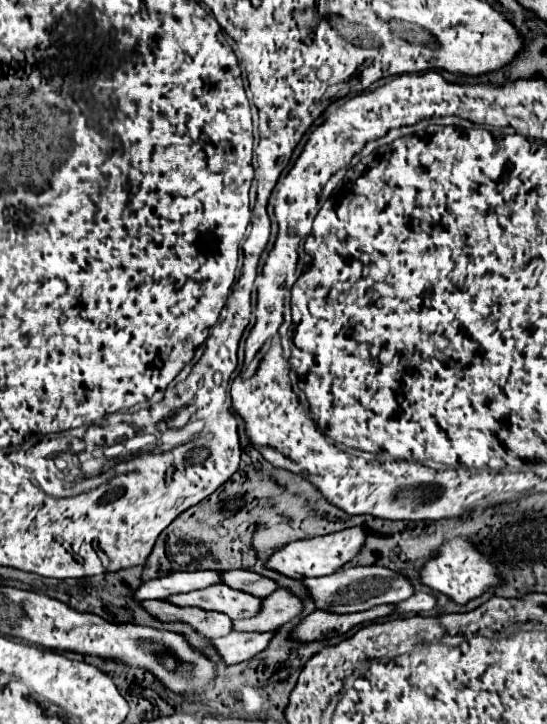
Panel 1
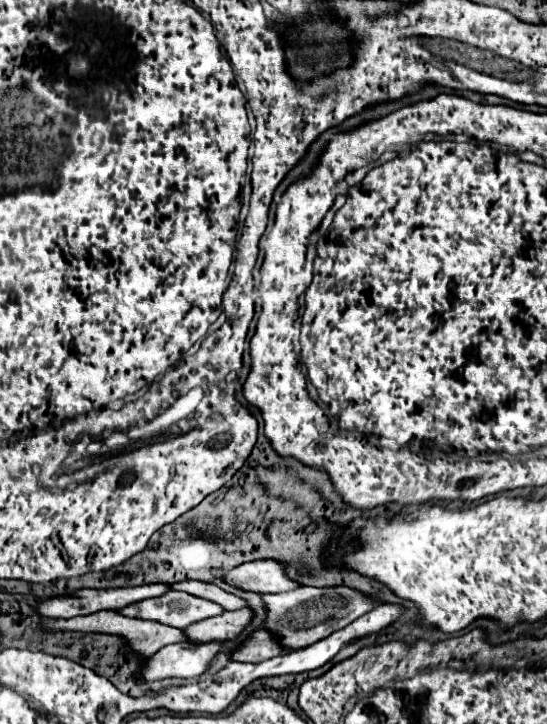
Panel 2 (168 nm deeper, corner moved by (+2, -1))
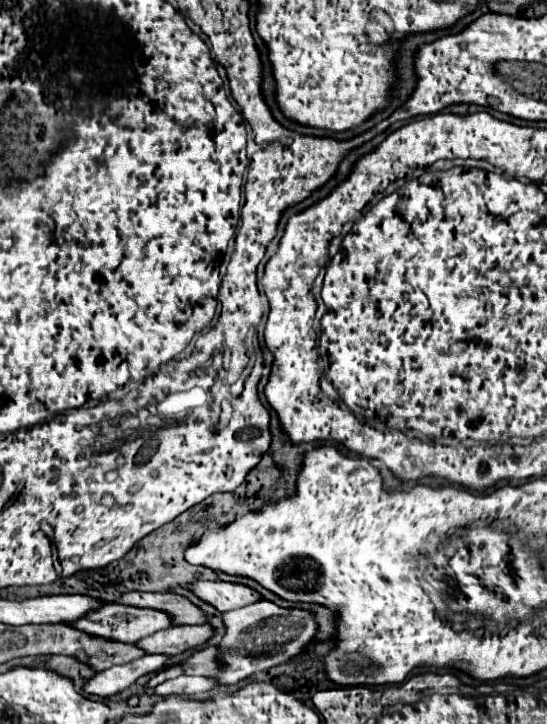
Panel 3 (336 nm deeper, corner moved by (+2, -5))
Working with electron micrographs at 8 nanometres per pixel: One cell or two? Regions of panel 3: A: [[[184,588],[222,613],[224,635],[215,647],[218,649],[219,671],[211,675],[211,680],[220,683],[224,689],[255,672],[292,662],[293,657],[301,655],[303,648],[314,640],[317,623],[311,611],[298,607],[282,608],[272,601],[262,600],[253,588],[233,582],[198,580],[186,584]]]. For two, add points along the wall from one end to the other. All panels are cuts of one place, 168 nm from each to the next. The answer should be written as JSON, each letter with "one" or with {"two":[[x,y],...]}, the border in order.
{"A":{"two":[[260,599],[241,607],[222,613]]}}

